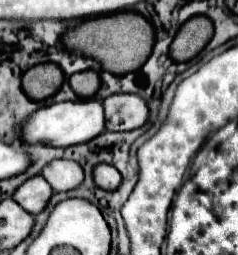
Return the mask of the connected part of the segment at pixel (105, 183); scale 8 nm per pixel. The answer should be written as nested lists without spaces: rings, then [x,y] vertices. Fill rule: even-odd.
[[[98,164],[94,168],[94,182],[102,188],[102,190],[118,190],[118,186],[122,184],[122,176],[114,166],[108,164]]]

